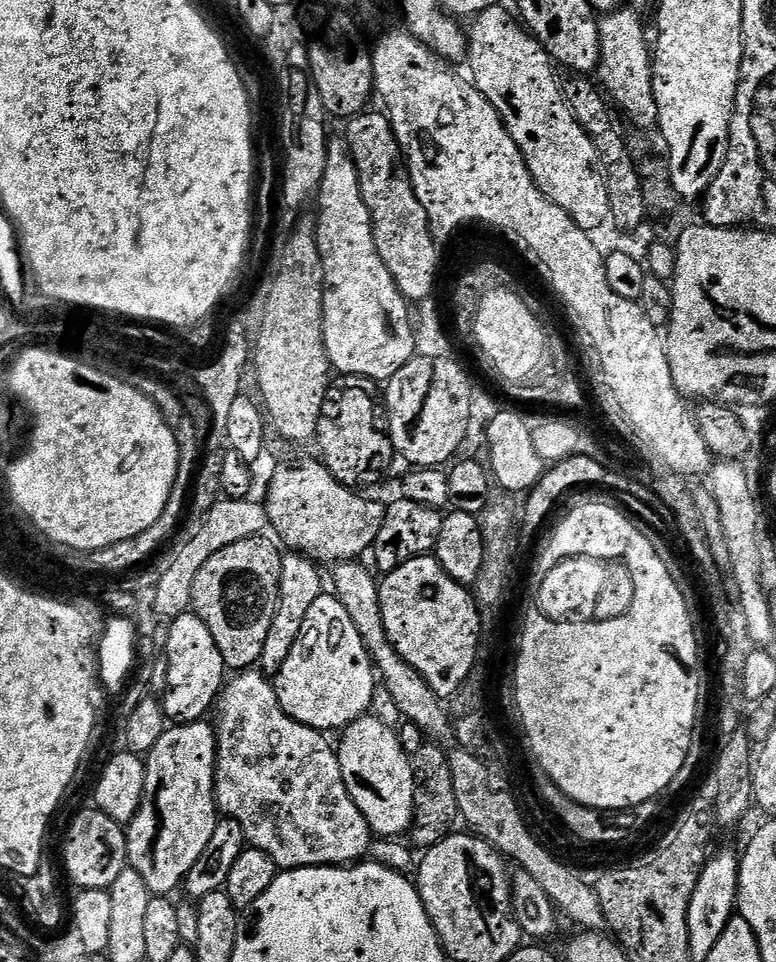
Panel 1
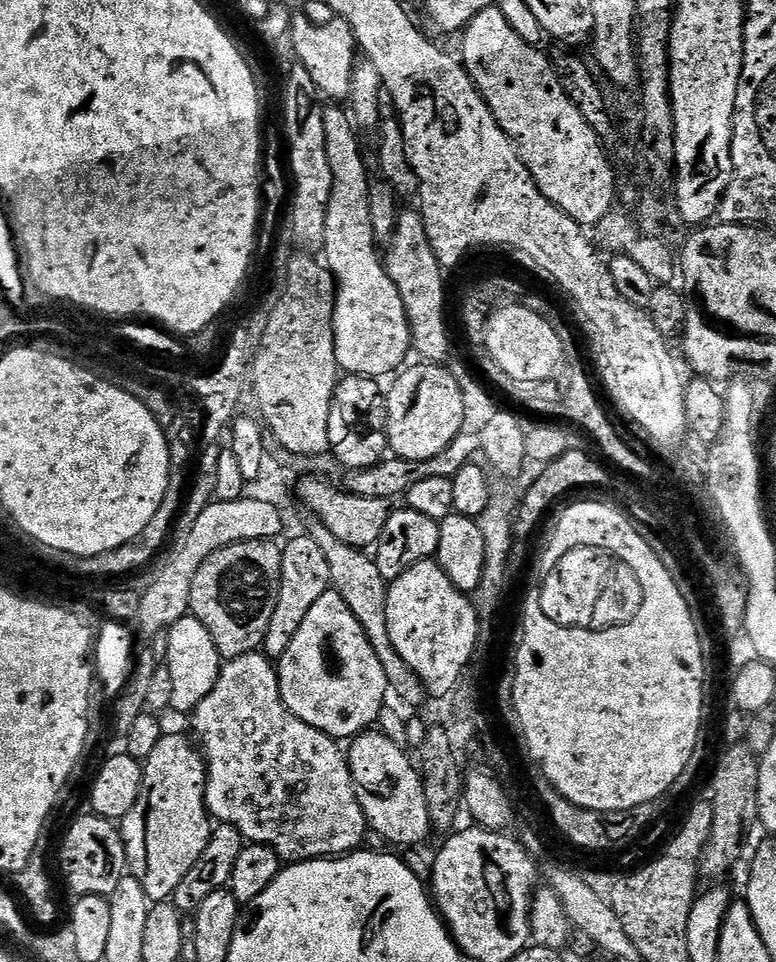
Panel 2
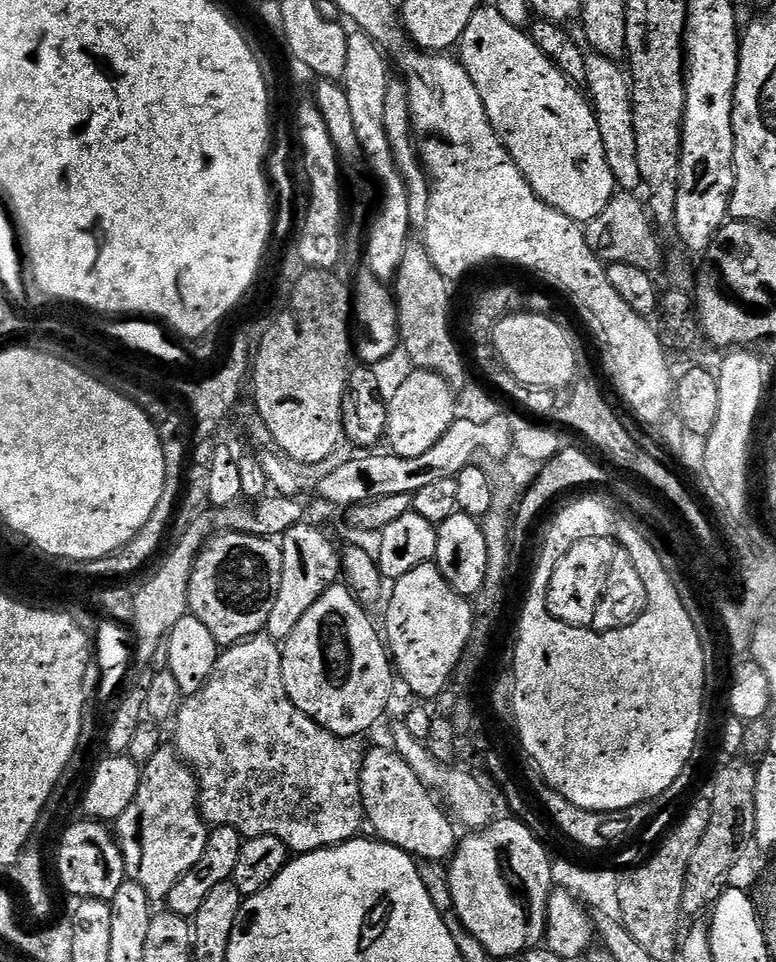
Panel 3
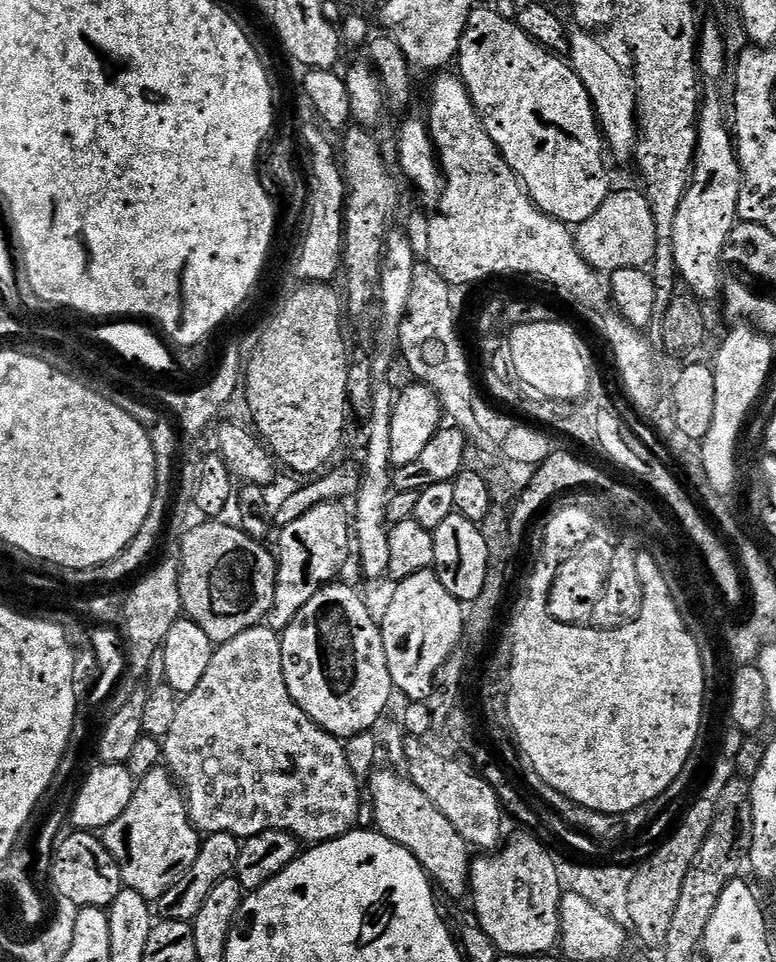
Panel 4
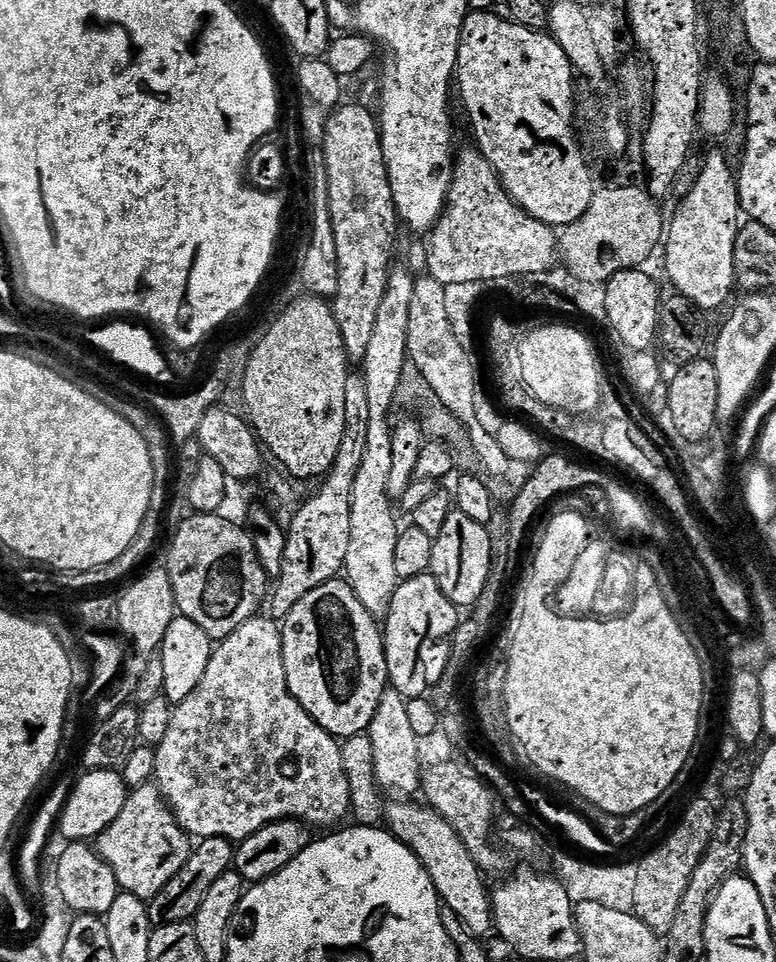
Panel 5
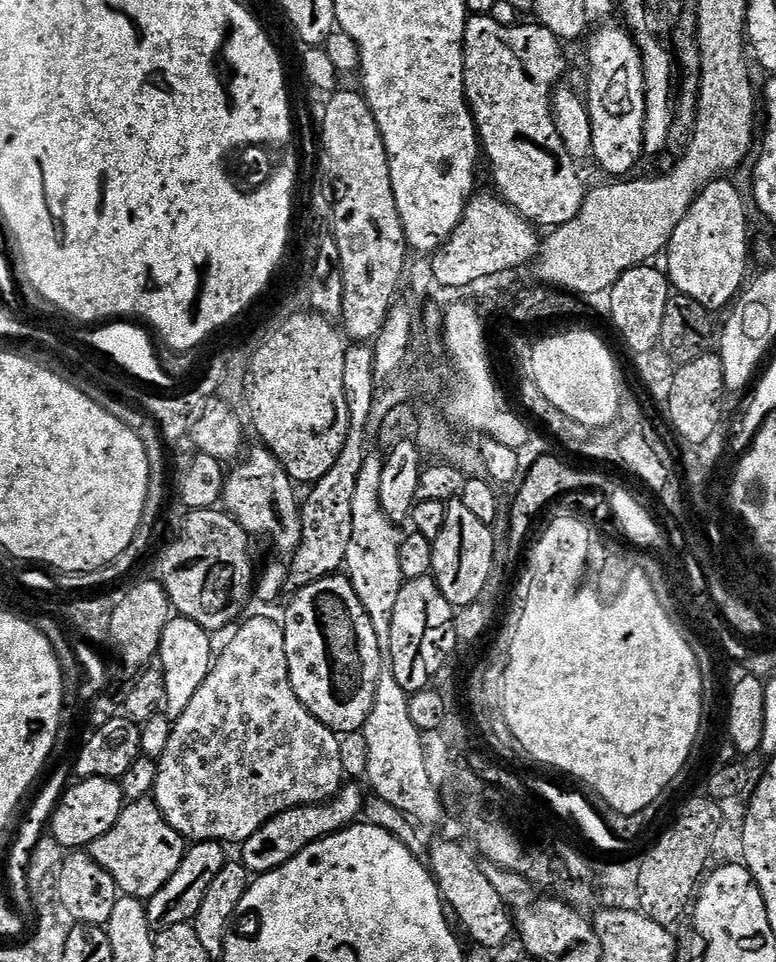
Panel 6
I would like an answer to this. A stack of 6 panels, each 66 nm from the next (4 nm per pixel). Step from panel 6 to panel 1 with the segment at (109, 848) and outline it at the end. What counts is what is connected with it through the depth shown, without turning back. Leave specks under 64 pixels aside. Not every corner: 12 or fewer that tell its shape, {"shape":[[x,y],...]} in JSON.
{"shape":[[173,723],[146,755],[160,829],[148,891],[168,898],[214,835],[216,730]]}

